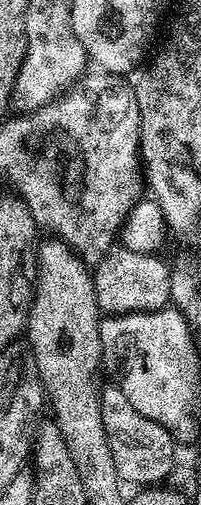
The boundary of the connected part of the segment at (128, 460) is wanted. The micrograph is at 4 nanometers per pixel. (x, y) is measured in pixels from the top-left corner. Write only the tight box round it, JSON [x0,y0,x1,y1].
[103,384,177,488]

